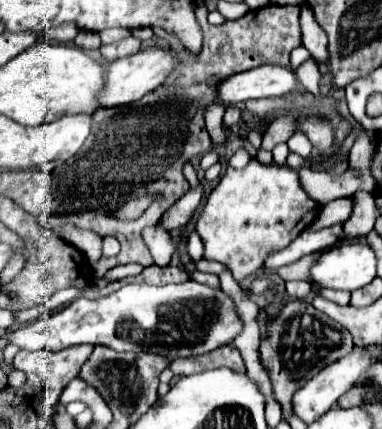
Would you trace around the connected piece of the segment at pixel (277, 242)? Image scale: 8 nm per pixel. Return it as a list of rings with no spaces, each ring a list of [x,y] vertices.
[[[251,160],[241,170],[229,166],[221,182],[209,194],[207,204],[195,224],[195,230],[205,244],[203,258],[223,262],[225,266],[231,268],[235,280],[243,282],[247,276],[253,276],[261,270],[261,264],[271,250],[279,250],[287,246],[291,240],[295,240],[313,222],[313,218],[319,214],[319,208],[321,206],[315,200],[311,200],[307,192],[301,188],[297,172],[289,166],[279,166],[279,164],[265,166],[259,160]]]

